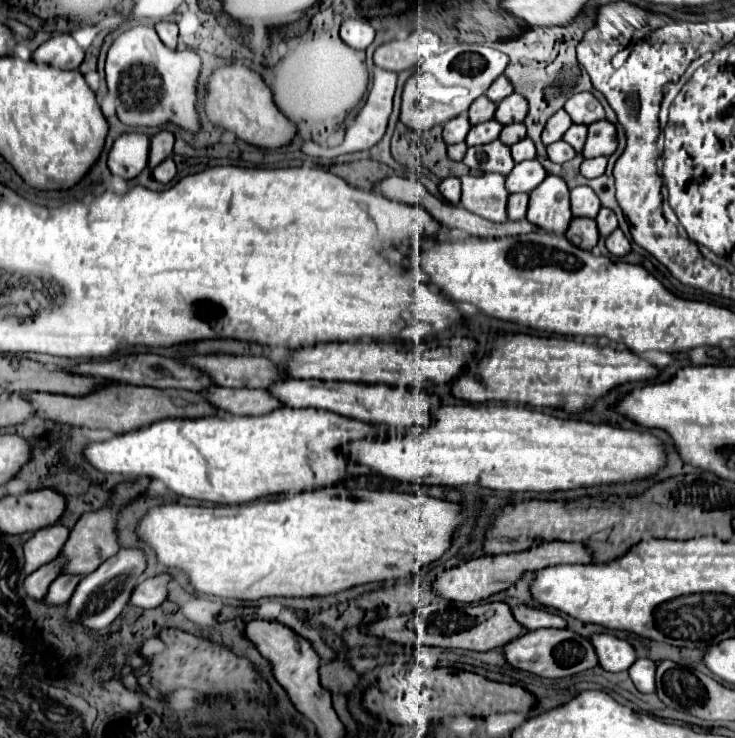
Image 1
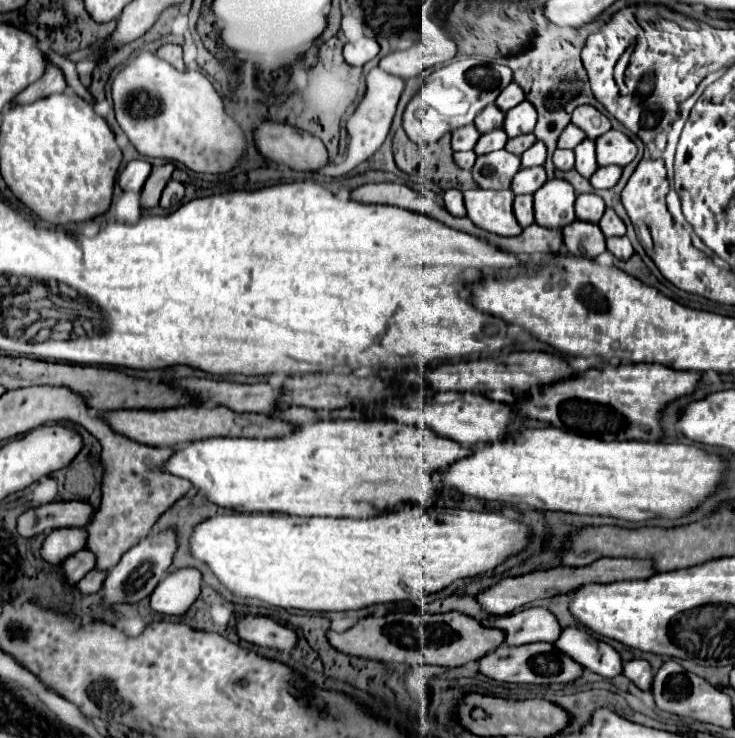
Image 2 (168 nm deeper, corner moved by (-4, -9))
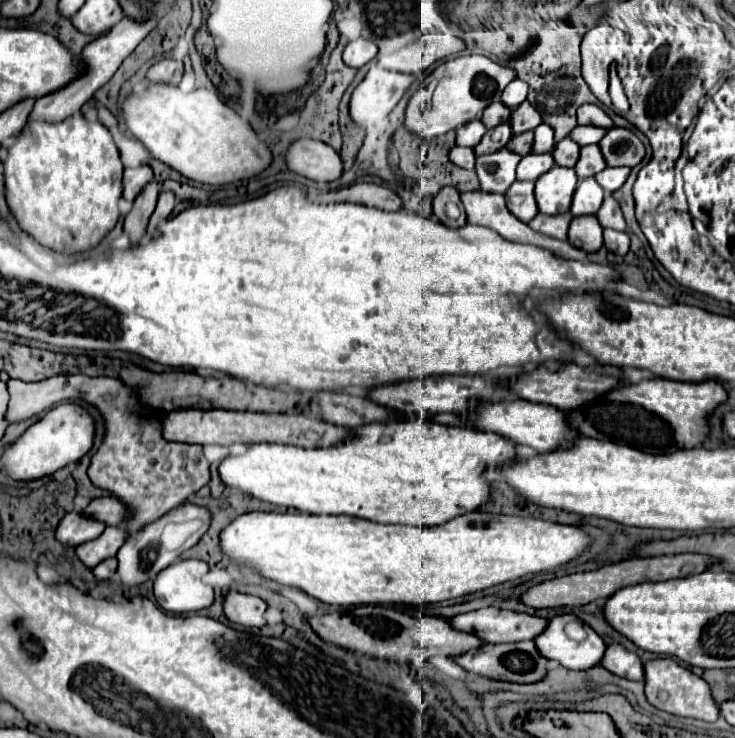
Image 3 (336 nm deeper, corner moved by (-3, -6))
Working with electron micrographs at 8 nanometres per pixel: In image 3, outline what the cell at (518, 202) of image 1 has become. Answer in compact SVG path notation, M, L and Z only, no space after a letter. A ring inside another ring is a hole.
M515 182L507 194L507 208L511 214L515 214L521 222L529 222L537 216L537 204L533 196L533 184L531 182Z

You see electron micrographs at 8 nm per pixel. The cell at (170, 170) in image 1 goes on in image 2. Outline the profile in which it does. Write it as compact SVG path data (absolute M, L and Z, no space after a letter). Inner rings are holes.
M170 179L168 185L166 185L164 191L162 191L160 207L162 207L162 209L170 209L170 207L174 207L176 203L180 203L182 197L184 197L184 185L178 183L178 181L174 181L174 179Z

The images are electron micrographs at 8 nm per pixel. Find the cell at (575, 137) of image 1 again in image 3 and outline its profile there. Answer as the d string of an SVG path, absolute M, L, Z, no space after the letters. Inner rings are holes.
M591 144L591 146L581 146L581 156L579 156L579 162L575 164L575 172L577 172L577 178L583 180L583 178L589 178L589 176L595 176L597 172L601 172L605 168L605 160L603 160L603 154L599 150L597 144Z

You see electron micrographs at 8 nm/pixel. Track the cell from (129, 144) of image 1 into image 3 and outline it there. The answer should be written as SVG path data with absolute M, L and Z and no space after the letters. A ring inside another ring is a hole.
M145 164L139 168L125 168L125 172L123 172L123 198L127 202L133 202L135 196L143 190L143 186L151 180L153 180L153 170Z

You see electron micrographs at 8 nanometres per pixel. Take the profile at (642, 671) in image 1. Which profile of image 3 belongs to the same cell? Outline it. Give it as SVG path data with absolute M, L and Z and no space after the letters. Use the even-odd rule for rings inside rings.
M611 644L601 660L601 666L605 666L609 672L629 678L629 680L643 680L643 662L635 652L627 652L621 644Z

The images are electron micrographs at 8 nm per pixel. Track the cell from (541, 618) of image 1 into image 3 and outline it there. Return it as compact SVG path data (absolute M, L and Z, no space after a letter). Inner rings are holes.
M481 608L451 618L451 624L465 632L475 632L483 642L521 642L535 640L547 628L549 620L541 616L499 610L499 608Z

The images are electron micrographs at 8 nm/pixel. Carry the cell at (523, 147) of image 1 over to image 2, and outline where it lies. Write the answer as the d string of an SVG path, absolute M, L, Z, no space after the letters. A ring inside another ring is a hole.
M536 141L528 151L522 155L522 167L534 167L534 165L544 165L546 161L546 145L542 141Z

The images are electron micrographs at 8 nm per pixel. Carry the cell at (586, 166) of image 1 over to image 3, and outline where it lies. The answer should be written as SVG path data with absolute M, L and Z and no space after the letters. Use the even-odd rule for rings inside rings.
M607 166L599 174L595 174L595 180L599 182L599 186L607 194L611 194L611 192L615 192L615 190L619 190L623 186L627 176L629 176L629 168L611 168L611 166Z

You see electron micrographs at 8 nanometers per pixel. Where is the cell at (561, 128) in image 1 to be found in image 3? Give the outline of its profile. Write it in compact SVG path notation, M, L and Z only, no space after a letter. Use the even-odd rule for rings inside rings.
M575 126L575 130L571 130L571 140L575 140L579 146L587 146L587 144L597 144L599 138L603 138L607 130L599 128L599 126Z

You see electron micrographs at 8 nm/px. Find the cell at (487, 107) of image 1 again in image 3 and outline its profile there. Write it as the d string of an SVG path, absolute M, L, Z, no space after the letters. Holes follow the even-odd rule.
M493 102L493 104L483 112L481 122L485 124L487 130L491 130L491 128L507 122L507 120L509 120L509 114L511 114L511 110L509 110L503 102Z

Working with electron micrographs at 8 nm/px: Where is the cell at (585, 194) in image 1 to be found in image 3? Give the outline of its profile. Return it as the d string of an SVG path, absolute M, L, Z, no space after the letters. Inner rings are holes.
M587 178L583 180L573 196L573 204L571 204L571 214L573 216L585 216L585 214L597 214L597 210L601 208L603 202L603 188L595 182L595 178Z

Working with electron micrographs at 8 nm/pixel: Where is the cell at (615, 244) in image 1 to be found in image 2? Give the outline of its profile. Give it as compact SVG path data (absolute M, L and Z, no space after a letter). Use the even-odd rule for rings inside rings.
M608 237L606 239L606 247L616 259L622 259L622 261L630 259L630 255L634 253L628 237Z

